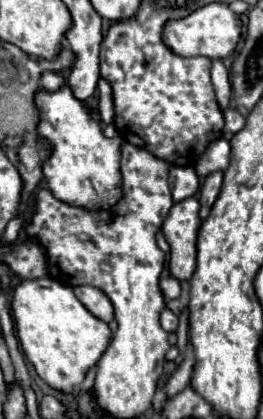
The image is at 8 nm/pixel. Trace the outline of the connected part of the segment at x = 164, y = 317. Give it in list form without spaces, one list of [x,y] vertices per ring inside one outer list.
[[[163,309],[161,311],[161,327],[165,329],[165,331],[175,331],[177,329],[177,323],[179,323],[179,319],[177,319],[177,315],[171,311],[171,309]]]

